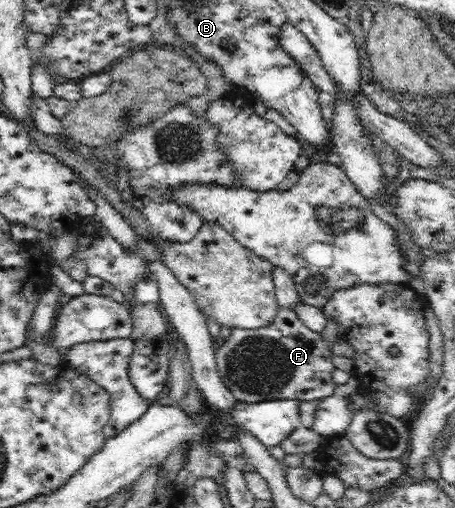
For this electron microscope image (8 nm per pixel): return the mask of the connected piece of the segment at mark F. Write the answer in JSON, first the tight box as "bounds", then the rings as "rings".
{"bounds":[216,307,336,403],"rings":[[[289,307],[279,308],[277,315],[269,325],[259,329],[231,328],[229,337],[223,339],[216,351],[218,372],[238,401],[257,403],[273,399],[298,399],[299,401],[323,401],[334,394],[336,383],[333,380],[333,351],[331,342],[323,334],[314,332],[299,319]]]}

